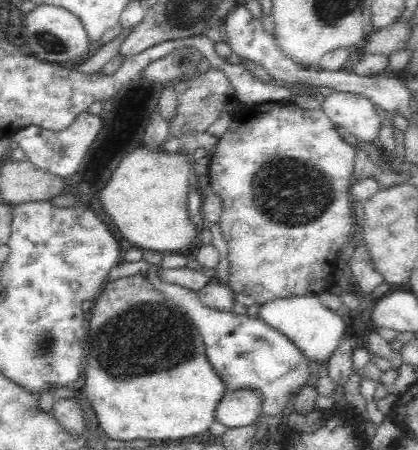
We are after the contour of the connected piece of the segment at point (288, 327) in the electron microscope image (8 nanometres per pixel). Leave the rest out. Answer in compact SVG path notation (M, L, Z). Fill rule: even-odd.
M314 295L288 296L288 298L274 298L268 302L262 302L258 306L259 318L272 329L278 330L289 340L292 340L304 357L320 365L320 371L316 372L316 385L318 385L318 395L321 397L332 397L337 390L334 382L328 377L328 372L323 371L326 361L336 351L340 342L344 339L346 323L336 314L336 311L325 307L320 303L320 299Z

